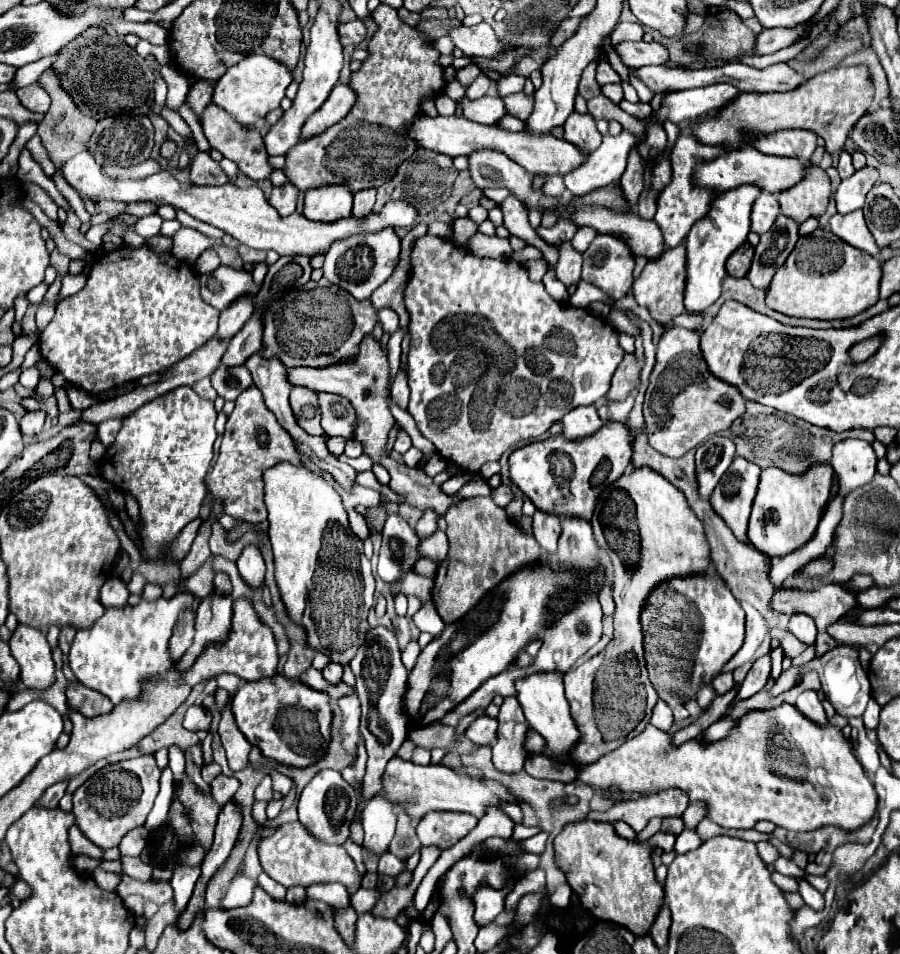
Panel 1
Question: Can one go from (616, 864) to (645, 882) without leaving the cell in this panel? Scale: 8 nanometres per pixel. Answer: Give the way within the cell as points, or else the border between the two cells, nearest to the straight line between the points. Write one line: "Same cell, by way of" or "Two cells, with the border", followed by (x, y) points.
Same cell, by way of (641, 876)

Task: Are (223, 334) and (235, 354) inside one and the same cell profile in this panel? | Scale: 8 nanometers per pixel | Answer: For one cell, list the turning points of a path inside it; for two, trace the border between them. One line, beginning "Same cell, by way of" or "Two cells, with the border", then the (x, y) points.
Two cells, with the border (228, 342), (250, 320), (250, 317), (252, 317), (256, 306)

